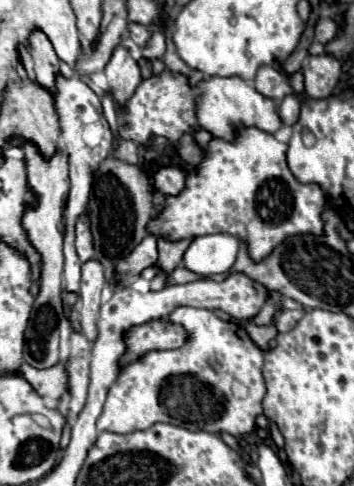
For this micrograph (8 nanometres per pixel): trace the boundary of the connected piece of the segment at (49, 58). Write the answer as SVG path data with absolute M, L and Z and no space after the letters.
M33 29L29 33L29 51L35 61L35 75L47 91L55 91L55 75L59 73L59 57L53 51L47 35L41 29Z

